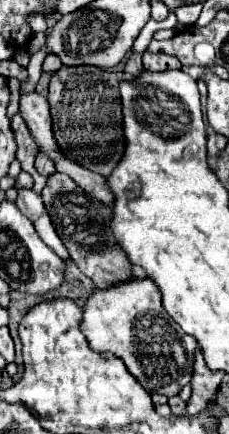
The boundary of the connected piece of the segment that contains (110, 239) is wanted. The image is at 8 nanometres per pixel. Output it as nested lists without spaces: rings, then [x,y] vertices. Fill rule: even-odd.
[[[54,173],[48,177],[48,185],[42,191],[42,199],[46,205],[46,211],[58,231],[58,237],[66,243],[72,261],[78,265],[86,277],[94,281],[96,287],[100,289],[110,289],[118,283],[132,281],[132,263],[120,243],[116,241],[110,221],[112,221],[112,211],[104,205],[98,203],[94,197],[86,197],[86,191],[78,187],[68,175],[64,173]]]

